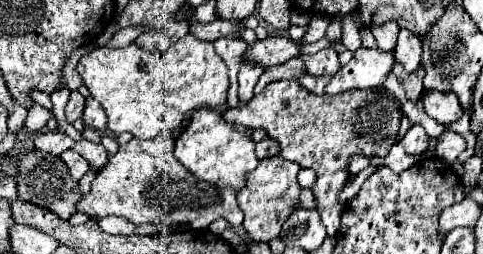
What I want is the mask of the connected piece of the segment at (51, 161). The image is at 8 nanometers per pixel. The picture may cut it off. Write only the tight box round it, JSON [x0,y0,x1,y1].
[16,151,80,219]

